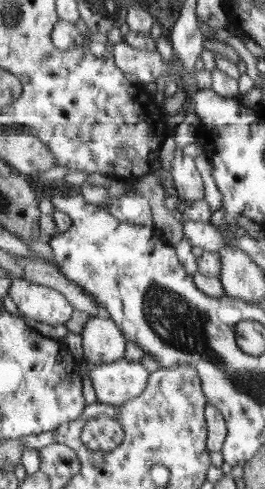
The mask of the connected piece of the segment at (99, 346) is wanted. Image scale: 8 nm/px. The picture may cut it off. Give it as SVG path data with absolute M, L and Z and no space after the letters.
M108 315L90 319L83 329L83 359L97 366L126 356L128 338Z

